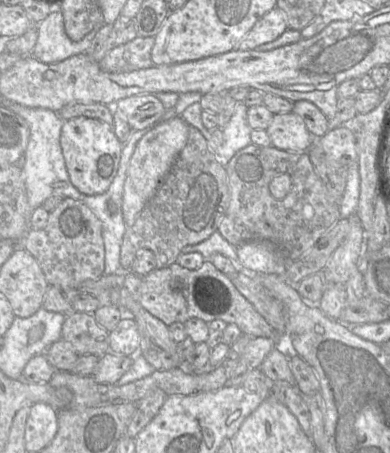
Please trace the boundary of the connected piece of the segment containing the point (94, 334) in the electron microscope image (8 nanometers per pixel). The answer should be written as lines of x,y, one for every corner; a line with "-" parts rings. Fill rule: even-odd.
72,312
66,315
61,335
73,345
78,355
100,357
109,352
109,332
97,323
91,313

